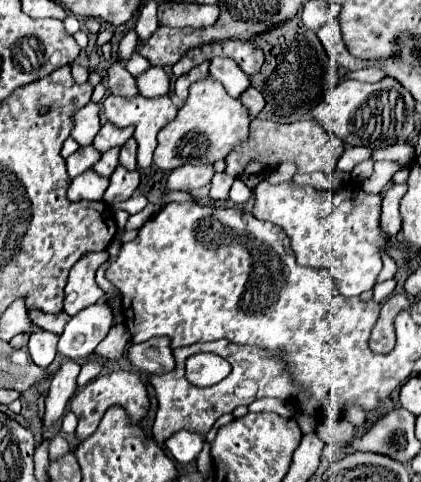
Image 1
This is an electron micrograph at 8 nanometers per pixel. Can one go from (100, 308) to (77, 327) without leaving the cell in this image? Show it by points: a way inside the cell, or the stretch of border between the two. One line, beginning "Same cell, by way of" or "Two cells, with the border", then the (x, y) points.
Same cell, by way of (88, 319)

